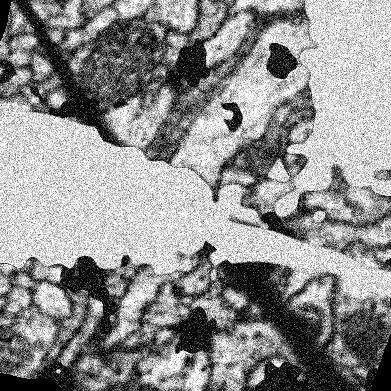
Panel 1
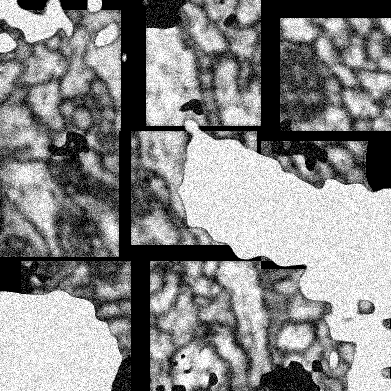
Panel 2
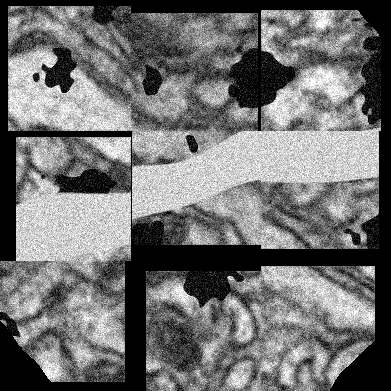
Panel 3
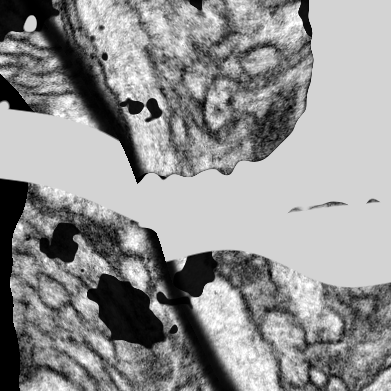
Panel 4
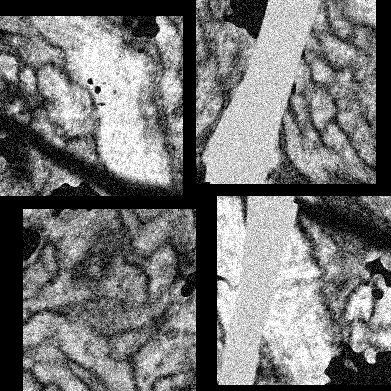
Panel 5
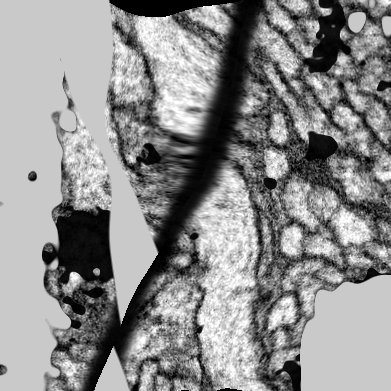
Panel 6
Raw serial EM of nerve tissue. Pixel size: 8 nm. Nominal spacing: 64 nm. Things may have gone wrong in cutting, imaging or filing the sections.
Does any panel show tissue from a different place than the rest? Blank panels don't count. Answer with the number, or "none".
none

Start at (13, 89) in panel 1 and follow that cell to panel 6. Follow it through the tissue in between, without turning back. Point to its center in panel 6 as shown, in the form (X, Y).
(377, 119)

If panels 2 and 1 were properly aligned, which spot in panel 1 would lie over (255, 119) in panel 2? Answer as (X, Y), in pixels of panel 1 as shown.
(127, 124)

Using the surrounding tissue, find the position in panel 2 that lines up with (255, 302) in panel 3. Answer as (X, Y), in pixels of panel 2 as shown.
(189, 295)

